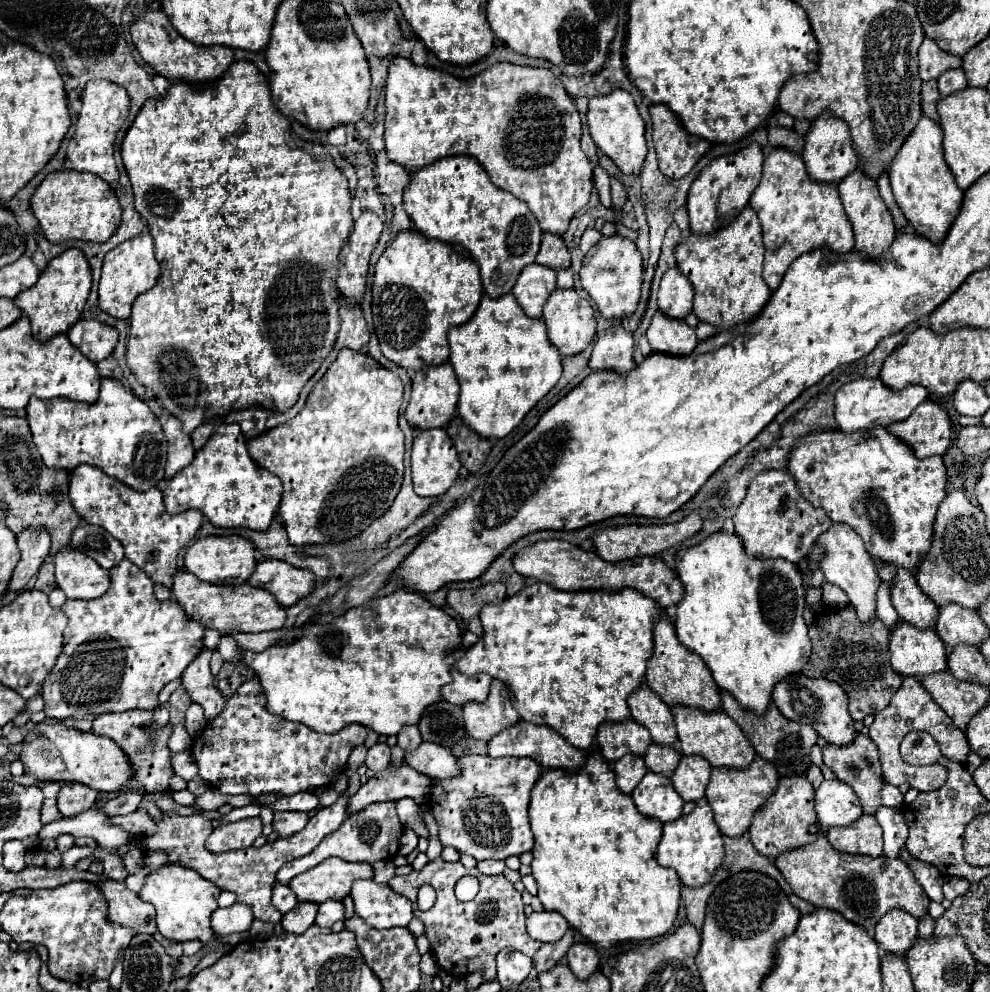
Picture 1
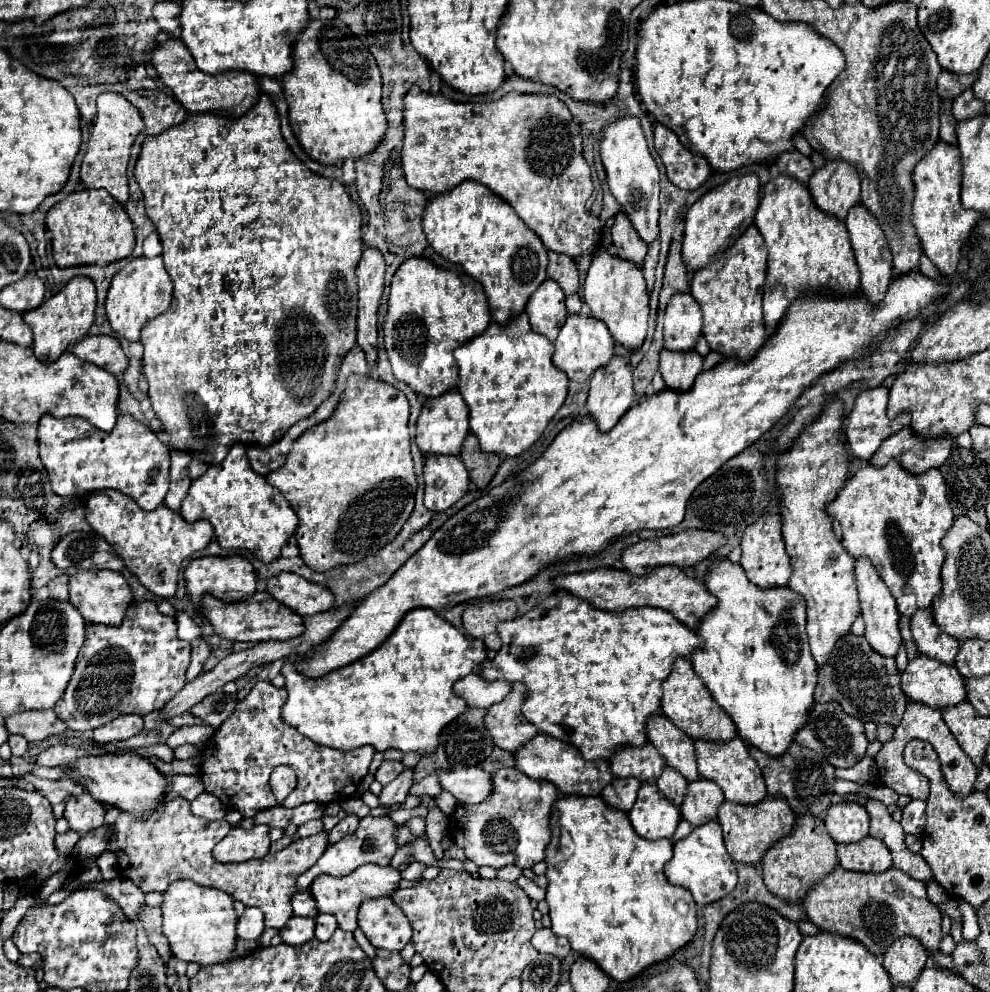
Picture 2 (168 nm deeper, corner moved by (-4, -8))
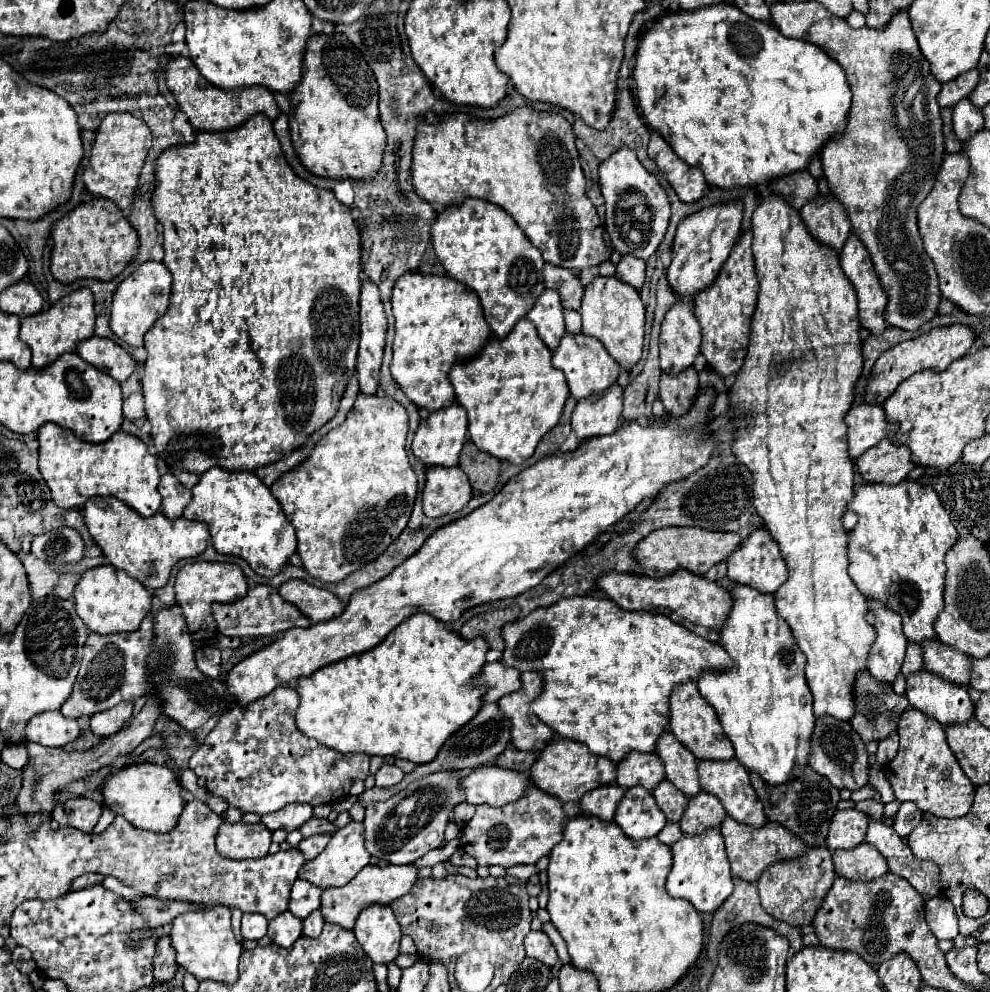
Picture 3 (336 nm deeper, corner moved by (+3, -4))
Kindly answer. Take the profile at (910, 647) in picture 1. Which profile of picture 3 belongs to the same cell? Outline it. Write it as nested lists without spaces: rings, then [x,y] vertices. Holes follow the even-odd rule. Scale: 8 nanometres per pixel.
[[[917,670],[907,676],[905,696],[909,704],[941,724],[967,722],[973,718],[973,702],[967,688],[935,676],[929,670]]]

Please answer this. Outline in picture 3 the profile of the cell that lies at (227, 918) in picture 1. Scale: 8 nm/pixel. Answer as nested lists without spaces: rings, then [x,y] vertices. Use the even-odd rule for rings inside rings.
[[[243,914],[241,934],[245,940],[259,940],[267,934],[267,920],[261,914]]]

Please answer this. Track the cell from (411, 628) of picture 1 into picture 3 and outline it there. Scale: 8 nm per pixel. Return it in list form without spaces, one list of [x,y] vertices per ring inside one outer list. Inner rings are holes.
[[[417,612],[391,630],[373,650],[333,662],[317,670],[311,678],[299,678],[295,688],[299,694],[295,724],[305,736],[343,754],[365,752],[369,756],[395,756],[425,764],[437,756],[441,744],[455,728],[461,728],[461,724],[471,720],[477,708],[481,708],[485,688],[471,686],[471,680],[481,672],[487,650],[489,646],[483,638],[465,640],[445,628],[437,618]]]

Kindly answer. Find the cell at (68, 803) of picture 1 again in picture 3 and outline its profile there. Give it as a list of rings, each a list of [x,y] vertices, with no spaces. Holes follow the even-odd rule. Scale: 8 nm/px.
[[[79,796],[79,798],[71,798],[63,804],[69,826],[81,830],[81,832],[91,832],[103,812],[103,806],[91,798]]]

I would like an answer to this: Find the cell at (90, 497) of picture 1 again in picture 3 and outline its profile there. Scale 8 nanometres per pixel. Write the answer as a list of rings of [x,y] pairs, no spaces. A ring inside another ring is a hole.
[[[115,496],[89,498],[83,506],[83,518],[91,538],[103,550],[109,564],[125,570],[131,578],[139,580],[149,590],[163,588],[167,584],[173,564],[181,558],[199,556],[209,540],[209,530],[205,522],[187,520],[183,516],[171,520],[163,512],[143,518]]]

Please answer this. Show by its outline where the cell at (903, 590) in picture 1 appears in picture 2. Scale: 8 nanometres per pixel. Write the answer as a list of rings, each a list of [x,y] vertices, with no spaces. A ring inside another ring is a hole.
[[[918,610],[912,616],[912,634],[918,644],[920,654],[930,656],[930,658],[944,662],[944,664],[950,664],[950,666],[956,662],[958,642],[952,636],[944,634],[936,626],[930,610]]]

